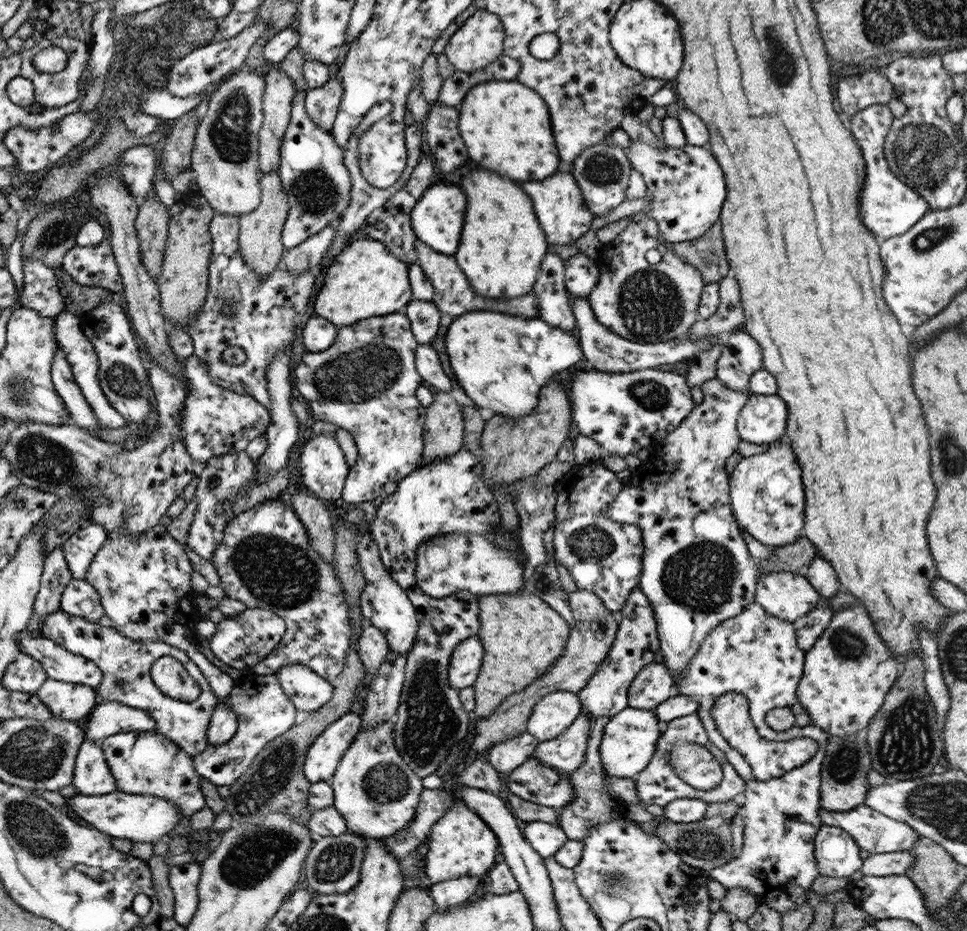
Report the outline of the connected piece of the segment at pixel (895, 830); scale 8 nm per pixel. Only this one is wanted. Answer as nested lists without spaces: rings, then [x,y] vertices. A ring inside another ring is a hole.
[[[865,804],[846,812],[834,812],[820,808],[819,817],[822,824],[836,826],[850,833],[858,846],[870,854],[899,852],[899,850],[906,852],[910,850],[910,847],[916,846],[916,842],[922,837],[905,822],[898,822],[893,818],[888,818],[885,814],[880,814],[877,810],[872,810]]]

